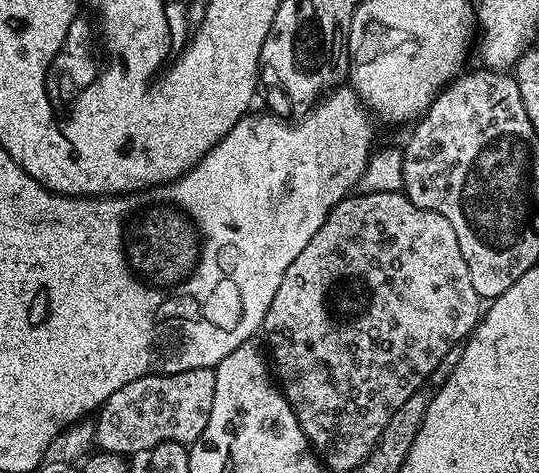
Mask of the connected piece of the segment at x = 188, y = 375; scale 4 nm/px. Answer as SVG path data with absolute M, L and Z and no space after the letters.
M211 367L187 369L170 375L144 375L135 381L127 381L123 389L115 389L111 397L95 415L95 443L107 453L119 453L134 457L142 451L148 453L160 442L175 441L191 445L207 429L207 417L211 417L211 405L215 401L215 370Z

